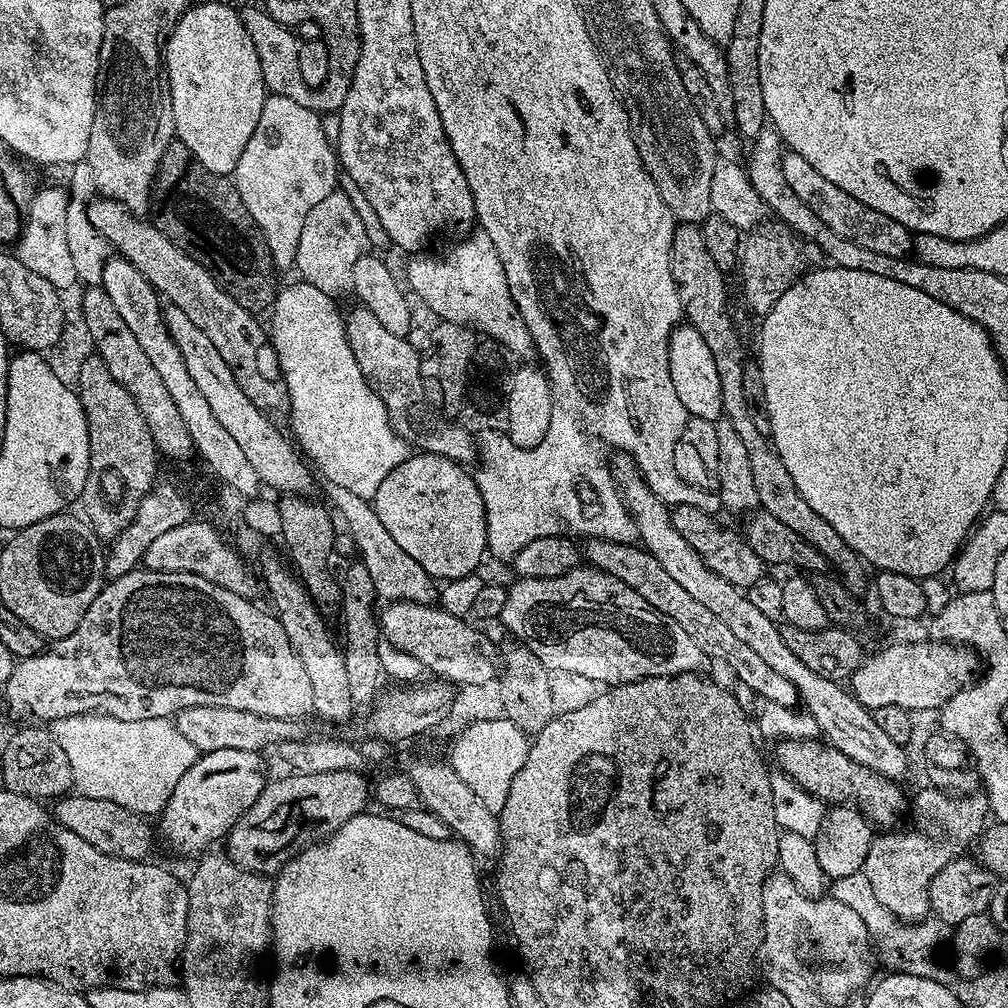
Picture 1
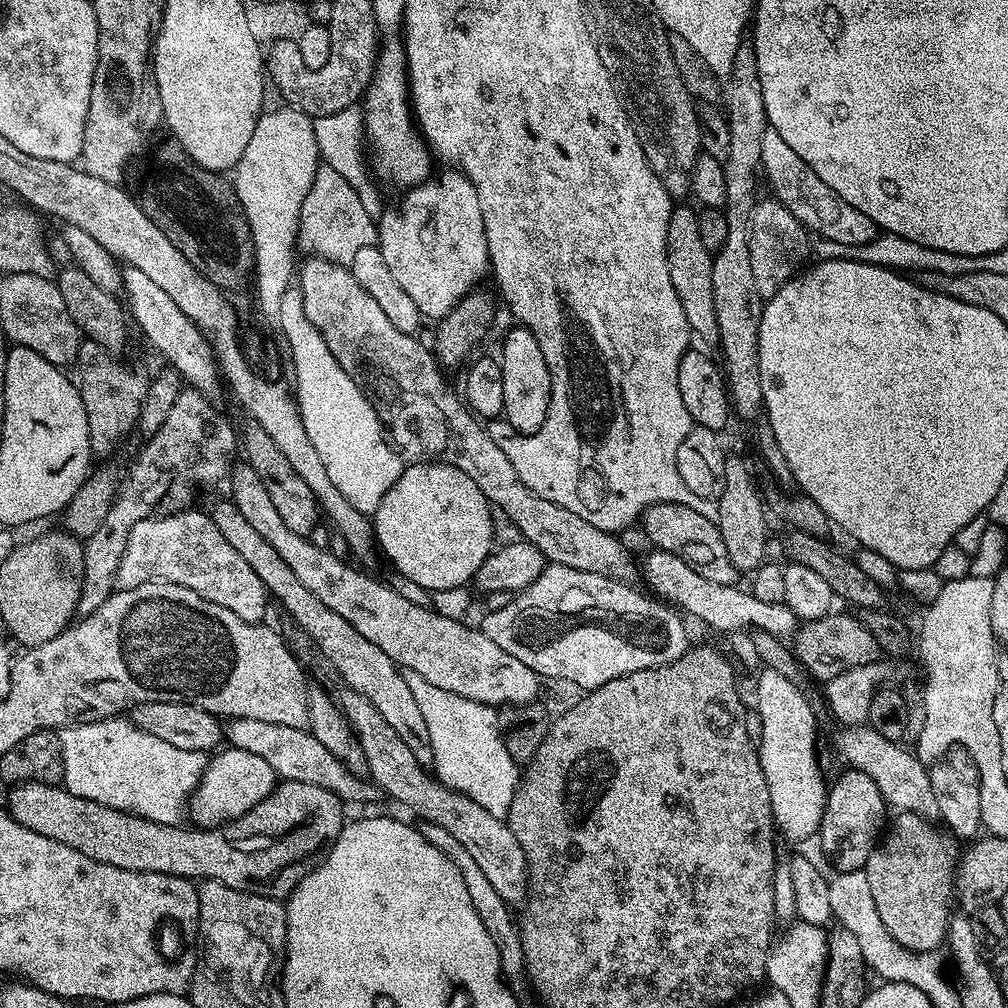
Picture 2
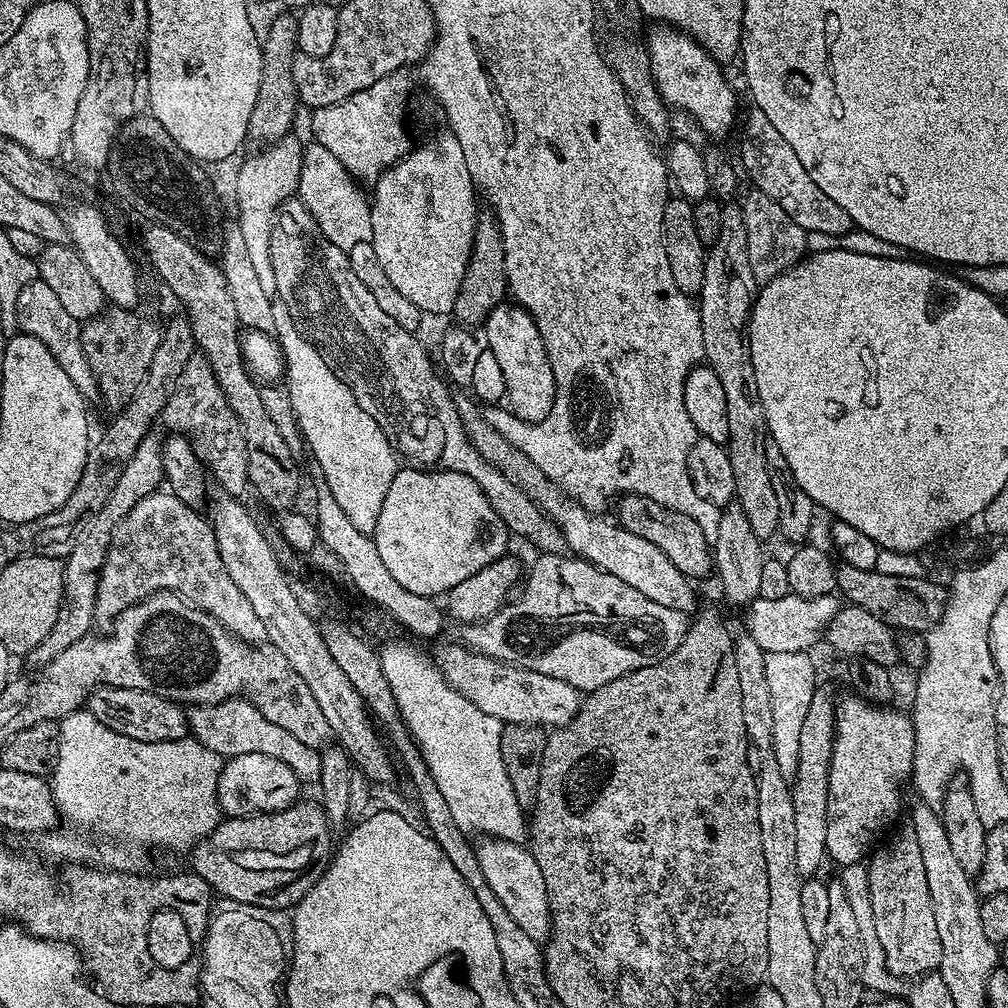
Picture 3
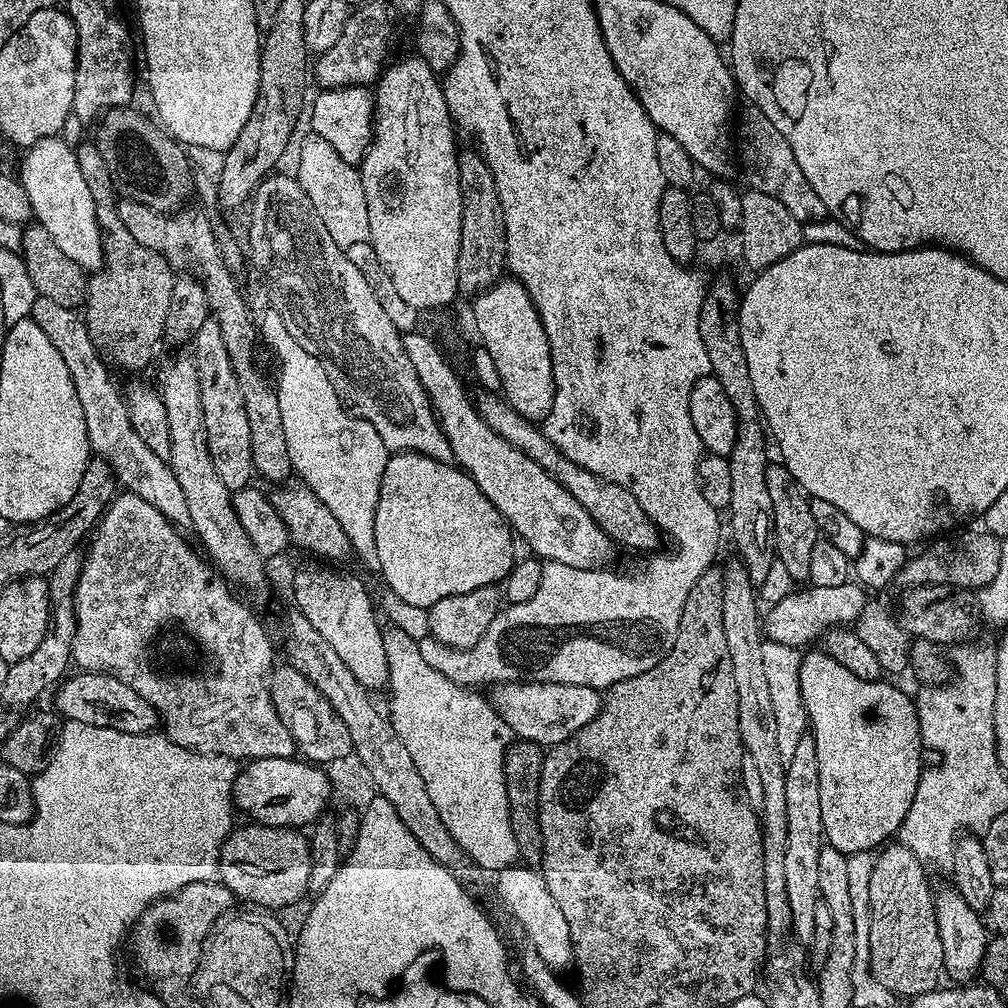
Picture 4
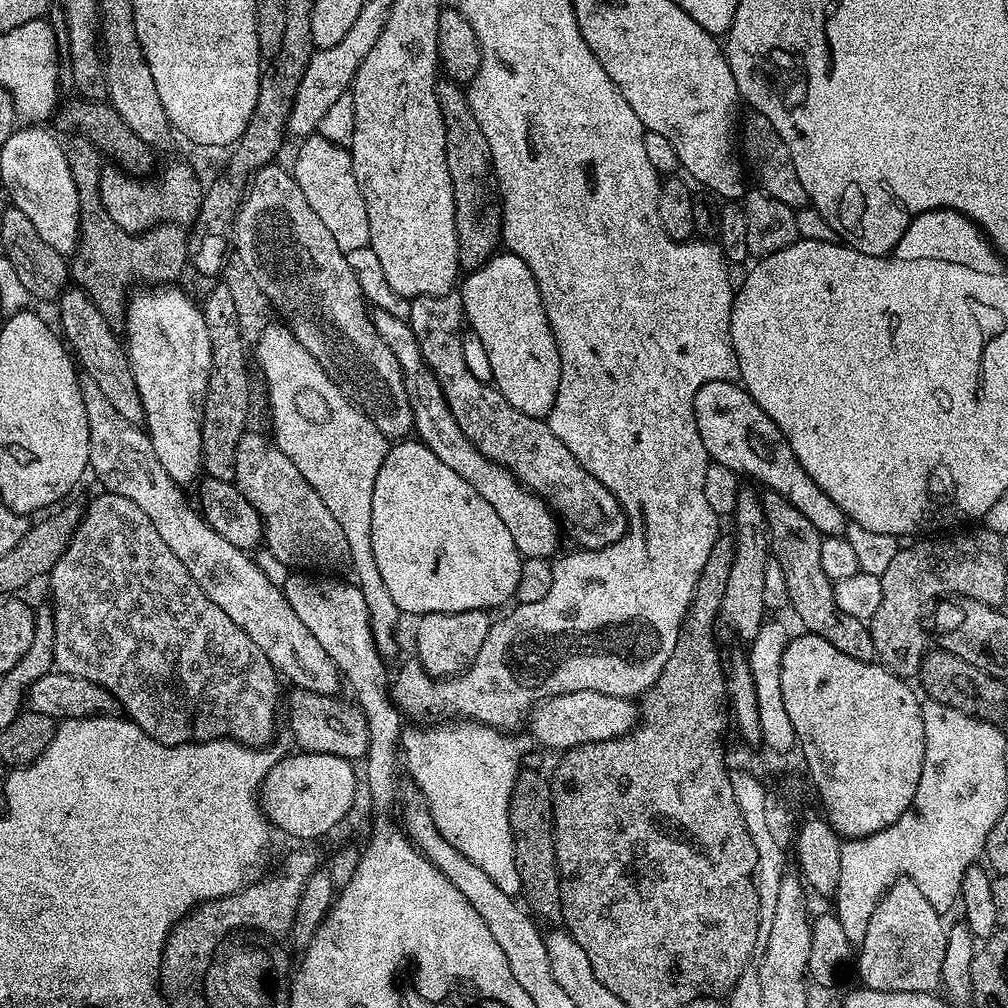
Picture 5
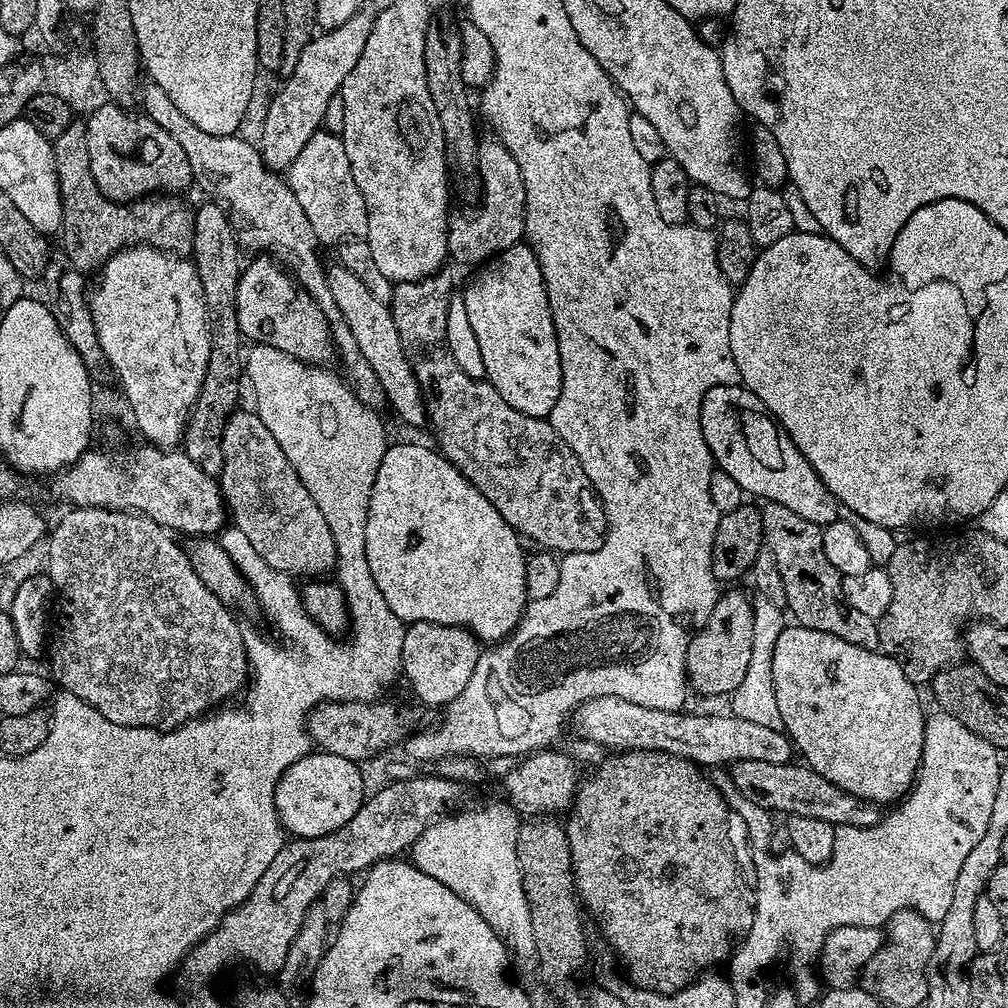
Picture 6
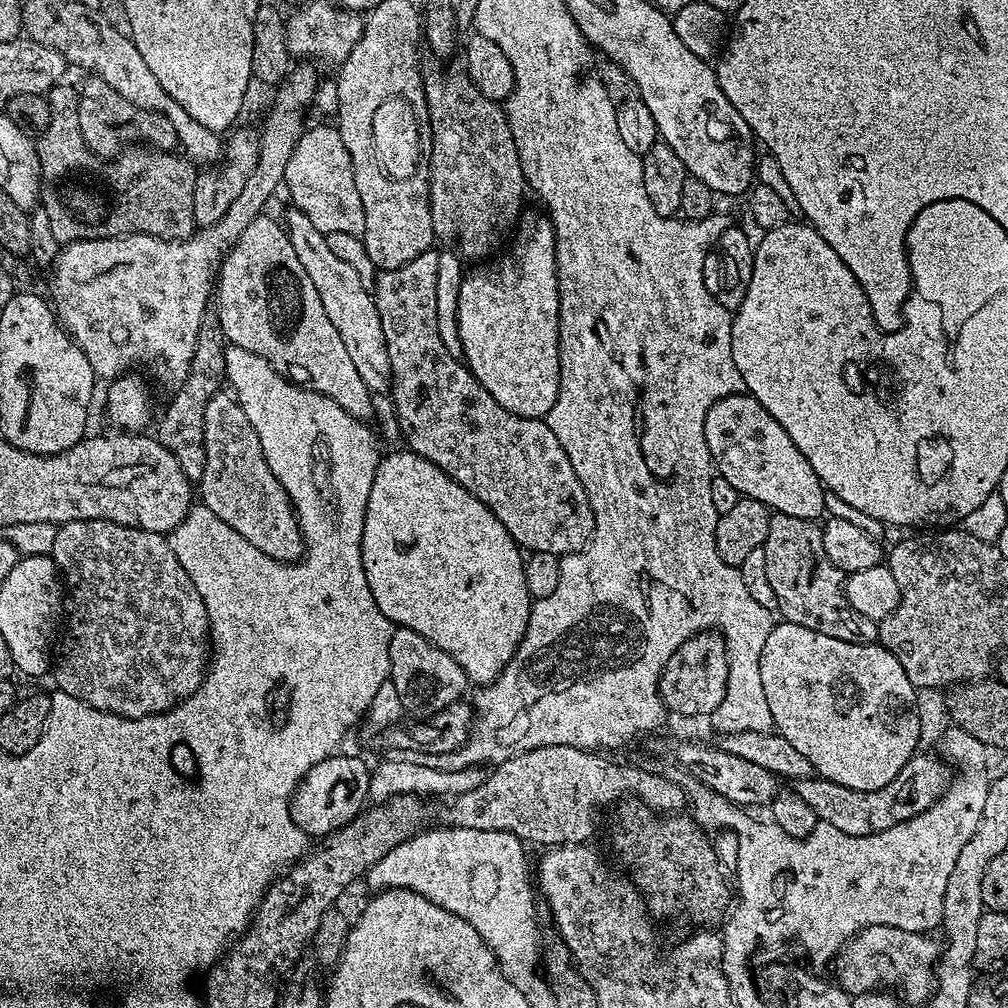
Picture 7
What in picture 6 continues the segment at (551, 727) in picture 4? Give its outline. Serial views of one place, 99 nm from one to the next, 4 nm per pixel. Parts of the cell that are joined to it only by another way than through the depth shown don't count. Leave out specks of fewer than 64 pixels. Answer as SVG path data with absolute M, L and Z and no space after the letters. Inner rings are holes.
M599 696L582 702L570 717L570 728L573 728L584 740L592 744L601 744L613 753L633 752L634 750L654 750L681 756L697 766L704 764L725 764L731 766L749 760L750 762L789 763L794 756L794 745L781 730L770 730L755 722L746 722L746 718L738 718L731 714L725 716L687 716L684 712L671 712L668 708L651 708L651 703L630 702L617 696Z

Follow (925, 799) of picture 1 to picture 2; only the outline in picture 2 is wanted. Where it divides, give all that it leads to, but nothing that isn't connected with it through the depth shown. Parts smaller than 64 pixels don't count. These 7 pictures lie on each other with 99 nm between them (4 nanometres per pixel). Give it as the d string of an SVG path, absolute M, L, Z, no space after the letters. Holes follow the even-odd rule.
M902 812L895 818L864 863L863 870L886 930L910 951L934 952L948 935L948 900L950 904L954 896L958 848L956 852L957 845L951 835L939 836L932 829L935 827L918 814Z

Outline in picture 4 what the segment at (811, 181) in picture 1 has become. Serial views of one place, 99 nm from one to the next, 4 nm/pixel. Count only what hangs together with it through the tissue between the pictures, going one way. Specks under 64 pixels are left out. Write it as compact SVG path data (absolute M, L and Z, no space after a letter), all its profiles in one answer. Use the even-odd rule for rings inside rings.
M745 103L739 109L738 119L734 124L734 148L738 153L738 164L744 167L744 176L749 180L751 187L762 194L770 194L794 214L794 218L806 225L811 220L822 220L828 216L826 206L818 194L806 182L798 162L794 158L794 150L790 150L790 142L782 138L782 133L758 110L756 104Z

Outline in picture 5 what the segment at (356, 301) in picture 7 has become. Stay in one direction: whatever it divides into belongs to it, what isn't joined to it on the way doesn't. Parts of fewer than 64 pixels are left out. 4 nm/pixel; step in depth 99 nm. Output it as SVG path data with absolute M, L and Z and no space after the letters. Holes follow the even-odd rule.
M375 307L371 309L370 315L380 337L386 342L386 346L390 346L390 350L394 350L394 358L398 358L398 362L402 366L406 394L410 398L410 406L414 414L414 432L419 443L424 444L432 451L438 458L438 462L446 462L446 466L450 466L450 470L454 470L454 474L466 478L466 482L470 482L470 486L474 486L474 490L478 490L478 494L482 494L482 498L486 498L486 502L490 502L490 506L494 506L494 510L498 510L498 516L502 518L502 522L506 522L506 528L513 535L514 546L520 551L521 557L555 557L556 547L560 544L560 532L562 536L562 525L556 513L549 508L547 502L537 492L532 492L526 485L522 484L509 468L503 468L490 458L486 458L477 450L474 442L470 442L470 438L466 438L466 434L462 432L462 426L458 426L458 422L446 402L442 386L438 384L438 378L428 369L428 364L422 356L422 350L418 346L418 338L414 338L414 330L408 325L407 320L396 318L394 314L388 314L386 310Z

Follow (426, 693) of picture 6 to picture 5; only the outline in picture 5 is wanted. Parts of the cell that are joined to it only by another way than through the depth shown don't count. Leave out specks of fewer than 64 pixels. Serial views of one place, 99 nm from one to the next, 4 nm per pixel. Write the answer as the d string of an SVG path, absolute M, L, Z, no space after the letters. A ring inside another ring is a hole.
M462 610L461 612L431 612L419 617L416 624L416 652L420 665L433 678L451 678L466 671L478 658L482 642L492 628L493 617L485 610Z

